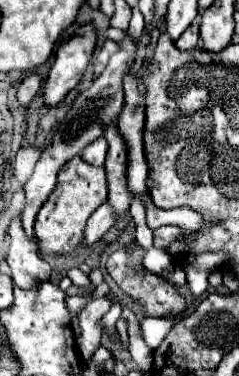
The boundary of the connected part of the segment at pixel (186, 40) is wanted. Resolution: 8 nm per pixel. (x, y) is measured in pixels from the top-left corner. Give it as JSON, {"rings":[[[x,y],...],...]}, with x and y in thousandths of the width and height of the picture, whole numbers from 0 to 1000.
{"rings":[[[833,48],[757,90],[757,101],[732,112],[741,133],[808,133],[833,117]]]}

